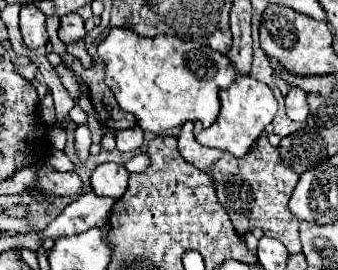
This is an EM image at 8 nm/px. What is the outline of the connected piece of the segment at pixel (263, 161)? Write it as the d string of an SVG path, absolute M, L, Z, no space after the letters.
M187 121L179 133L179 153L187 163L205 171L213 179L217 197L219 197L221 205L225 207L225 211L229 213L233 227L237 231L247 233L249 227L259 227L259 229L263 229L263 233L267 237L281 241L289 249L289 253L301 251L299 221L287 209L289 195L291 195L293 187L297 185L299 175L279 161L279 153L273 145L269 145L267 133L263 133L259 137L257 149L253 153L237 159L237 157L229 155L227 151L209 149L209 147L203 147L201 143L197 143L197 139L193 137L193 123Z

